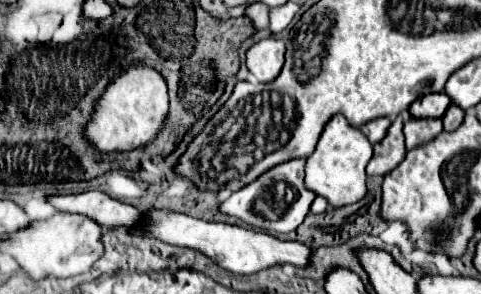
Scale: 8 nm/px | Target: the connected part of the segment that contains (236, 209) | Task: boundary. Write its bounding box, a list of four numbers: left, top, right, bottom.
[221,159,317,233]

